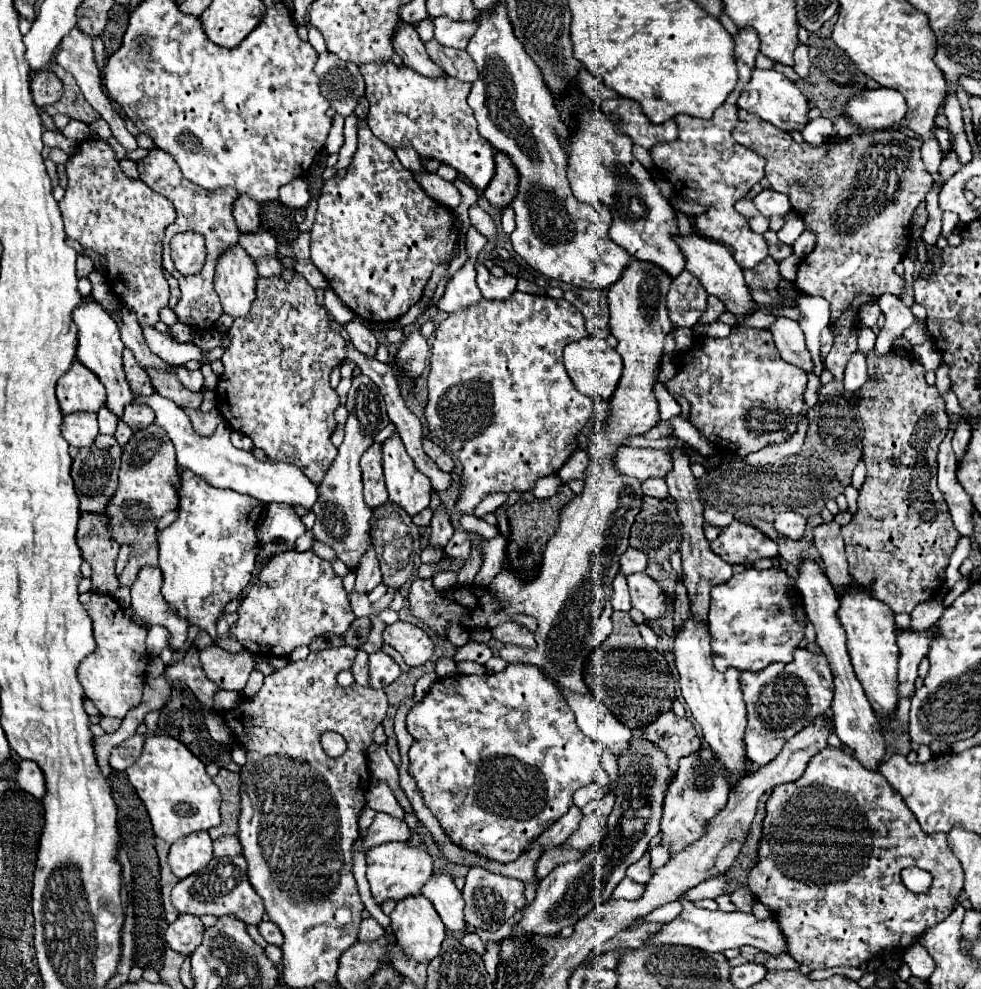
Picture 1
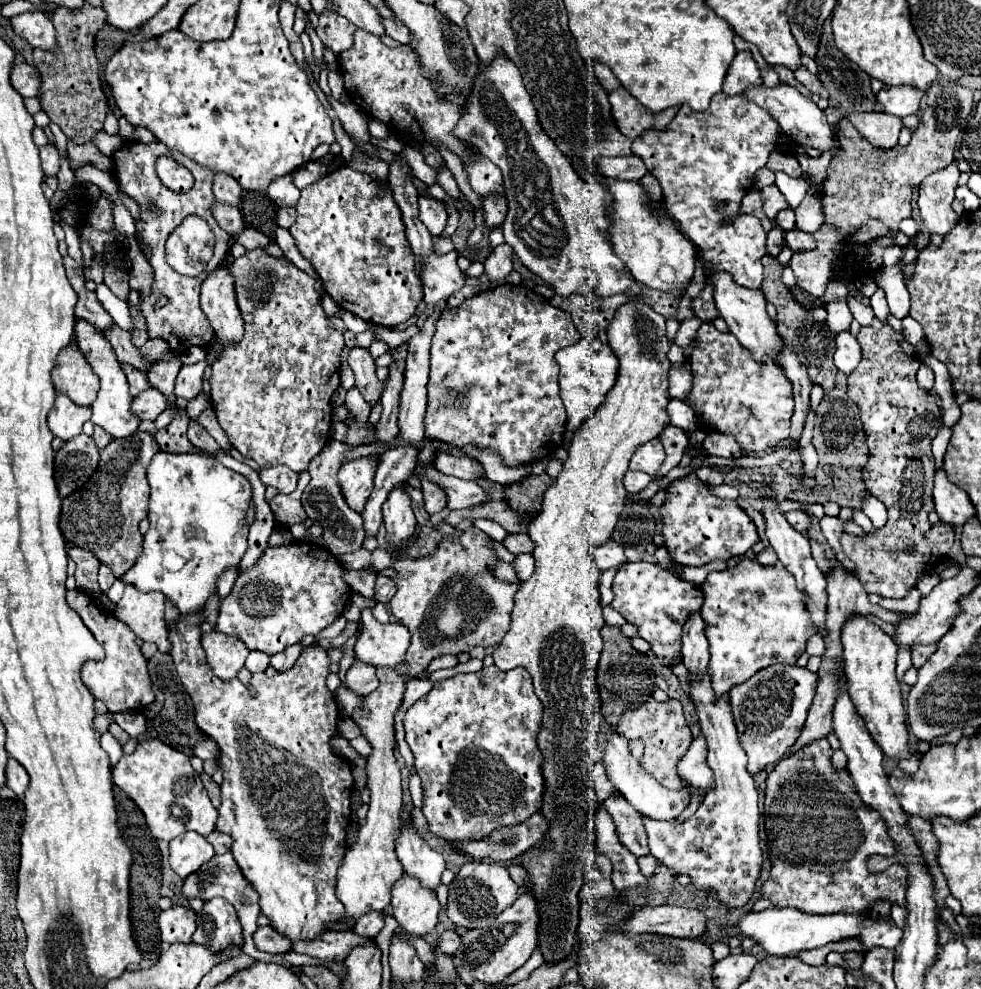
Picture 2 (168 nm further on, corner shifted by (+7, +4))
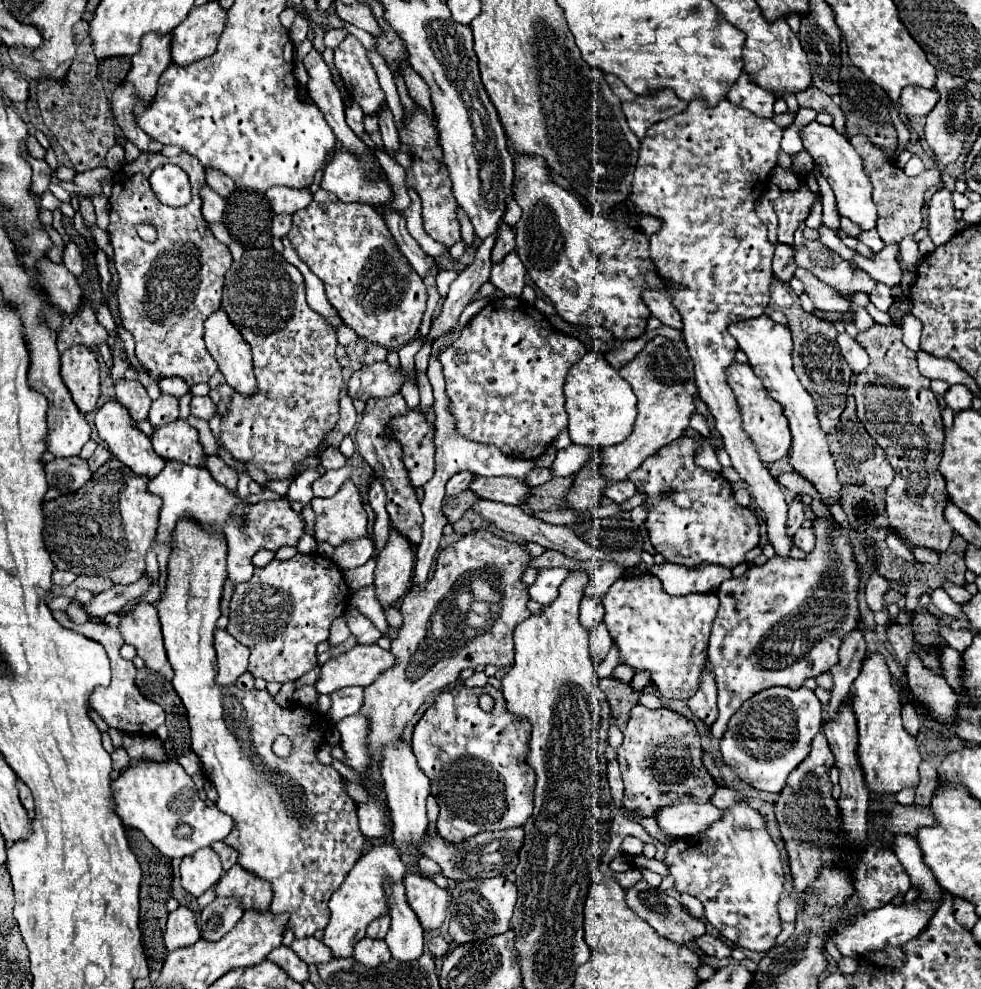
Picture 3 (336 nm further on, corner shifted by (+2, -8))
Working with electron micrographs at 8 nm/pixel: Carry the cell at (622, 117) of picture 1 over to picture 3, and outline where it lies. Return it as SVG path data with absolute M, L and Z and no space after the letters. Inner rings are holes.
M662 90L656 92L654 96L638 96L632 102L622 102L622 112L628 120L630 130L642 140L646 130L666 118L672 118L680 112L684 112L686 102L678 100L674 96L674 92L670 90Z

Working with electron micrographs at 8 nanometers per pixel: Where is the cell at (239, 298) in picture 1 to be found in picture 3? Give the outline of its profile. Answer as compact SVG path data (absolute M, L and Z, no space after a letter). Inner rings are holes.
M222 308L212 312L206 320L204 342L212 358L218 362L218 370L224 374L226 382L234 390L250 396L256 390L250 346Z

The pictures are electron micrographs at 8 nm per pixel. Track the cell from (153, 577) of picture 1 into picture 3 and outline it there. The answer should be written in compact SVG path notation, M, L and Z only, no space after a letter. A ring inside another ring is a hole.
M140 602L136 608L132 608L126 616L120 618L118 630L124 642L132 644L138 650L138 656L144 658L148 668L172 680L174 672L166 658L164 640L160 632L160 618L158 618L154 604Z

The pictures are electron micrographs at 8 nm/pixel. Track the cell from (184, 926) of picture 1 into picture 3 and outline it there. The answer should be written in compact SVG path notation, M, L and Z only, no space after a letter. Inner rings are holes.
M184 906L170 912L166 932L164 932L164 944L166 944L168 952L192 946L198 940L200 940L200 930L196 928L194 914Z

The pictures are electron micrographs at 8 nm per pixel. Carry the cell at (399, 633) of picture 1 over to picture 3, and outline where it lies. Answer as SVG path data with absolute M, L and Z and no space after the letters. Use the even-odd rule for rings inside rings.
M354 646L350 652L330 658L322 664L322 674L316 682L318 694L332 694L334 690L346 686L366 688L376 680L376 676L396 664L390 650L372 646Z

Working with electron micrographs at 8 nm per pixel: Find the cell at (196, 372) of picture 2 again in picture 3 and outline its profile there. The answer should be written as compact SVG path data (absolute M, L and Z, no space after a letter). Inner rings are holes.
M194 396L190 402L190 414L202 420L210 420L216 414L216 404L210 400L210 396Z

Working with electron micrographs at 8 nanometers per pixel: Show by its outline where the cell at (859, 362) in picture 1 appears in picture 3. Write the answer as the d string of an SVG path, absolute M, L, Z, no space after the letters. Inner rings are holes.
M846 332L838 334L838 344L840 344L840 350L842 350L842 354L854 374L860 374L868 368L868 364L870 364L868 354L854 338L850 338Z

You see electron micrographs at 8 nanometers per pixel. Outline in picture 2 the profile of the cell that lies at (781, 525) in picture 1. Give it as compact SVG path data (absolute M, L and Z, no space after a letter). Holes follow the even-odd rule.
M791 510L791 512L787 512L785 514L787 516L787 522L797 530L797 532L805 532L807 528L809 528L809 524L811 524L811 518L803 512L803 510Z

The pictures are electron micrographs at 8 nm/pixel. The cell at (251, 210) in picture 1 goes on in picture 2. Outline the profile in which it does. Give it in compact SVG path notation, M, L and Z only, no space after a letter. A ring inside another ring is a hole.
M219 172L213 178L213 194L215 194L217 200L221 200L225 204L235 204L237 206L239 204L239 196L243 192L241 192L241 186L237 184L235 178Z

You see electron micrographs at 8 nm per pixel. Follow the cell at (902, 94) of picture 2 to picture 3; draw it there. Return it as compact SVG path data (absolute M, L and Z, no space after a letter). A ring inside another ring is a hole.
M906 86L900 96L900 112L908 116L908 120L926 116L938 102L936 90L926 90L920 86Z

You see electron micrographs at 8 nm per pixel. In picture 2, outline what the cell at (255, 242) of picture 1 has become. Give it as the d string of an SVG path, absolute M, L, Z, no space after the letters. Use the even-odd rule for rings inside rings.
M215 200L213 202L213 218L221 224L223 230L227 230L229 234L237 234L243 230L243 216L241 212L235 208L235 206L227 206L225 202L219 202Z

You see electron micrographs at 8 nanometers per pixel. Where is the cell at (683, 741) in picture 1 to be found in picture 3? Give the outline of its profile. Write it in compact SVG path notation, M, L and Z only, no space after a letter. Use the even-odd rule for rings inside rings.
M642 704L630 712L624 730L624 742L616 750L624 778L624 806L644 816L654 816L656 808L680 802L708 802L716 790L716 782L702 764L700 736L692 720L670 710L650 710Z

